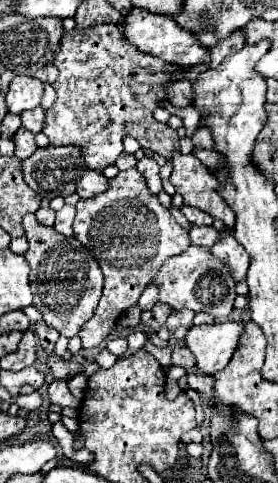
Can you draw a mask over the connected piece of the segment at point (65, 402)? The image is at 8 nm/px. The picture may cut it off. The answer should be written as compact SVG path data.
M53 381L47 387L47 393L49 393L51 403L57 403L61 407L73 407L73 409L79 409L81 407L81 397L71 395L65 381Z

